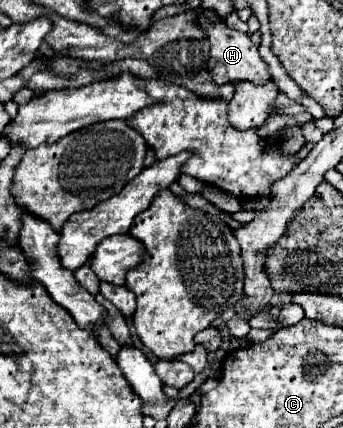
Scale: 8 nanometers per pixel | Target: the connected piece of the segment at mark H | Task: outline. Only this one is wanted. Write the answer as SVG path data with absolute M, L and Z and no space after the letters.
M206 21L206 33L208 33L208 41L210 41L210 61L208 61L208 69L210 69L210 75L212 79L218 83L218 85L238 85L242 81L250 81L250 83L268 83L272 81L270 73L268 73L268 67L266 63L262 61L260 53L258 53L258 45L252 43L250 35L248 33L240 33L240 31L234 31L234 29L228 29L224 21L218 21L218 23L210 23Z

